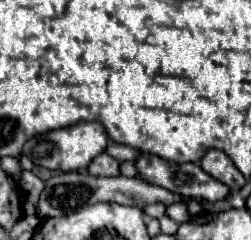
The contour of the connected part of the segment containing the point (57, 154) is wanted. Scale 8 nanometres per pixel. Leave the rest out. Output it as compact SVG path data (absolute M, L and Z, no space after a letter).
M79 122L75 126L51 130L47 134L27 140L27 144L23 146L23 154L29 156L31 162L37 166L43 166L49 170L61 170L61 172L75 172L75 170L85 170L93 162L95 156L99 156L107 150L107 144L109 144L109 136L107 136L103 124Z

